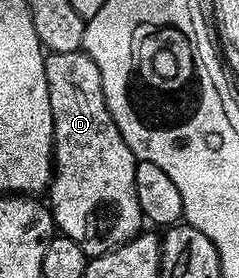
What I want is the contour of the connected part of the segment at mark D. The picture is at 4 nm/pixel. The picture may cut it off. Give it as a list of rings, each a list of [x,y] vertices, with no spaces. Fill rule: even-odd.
[[[82,49],[74,53],[47,52],[44,56],[46,65],[46,85],[50,89],[50,113],[54,121],[52,134],[52,182],[46,192],[50,204],[53,224],[59,234],[70,237],[85,255],[95,257],[105,255],[128,243],[141,234],[142,216],[138,197],[134,193],[134,169],[138,162],[136,155],[122,141],[122,133],[118,133],[118,125],[114,125],[114,117],[110,117],[110,109],[106,105],[106,97],[102,93],[102,73],[98,73],[98,65]]]

